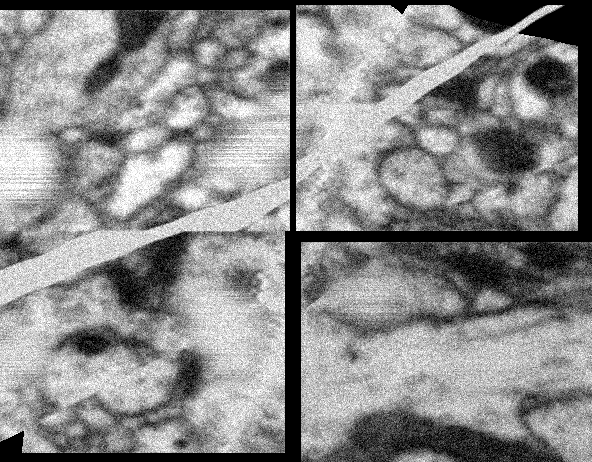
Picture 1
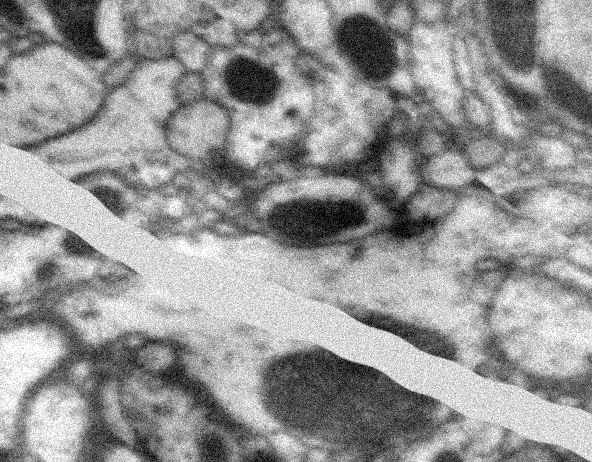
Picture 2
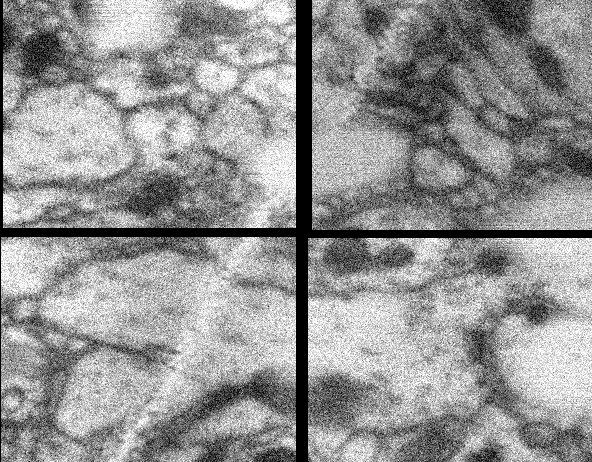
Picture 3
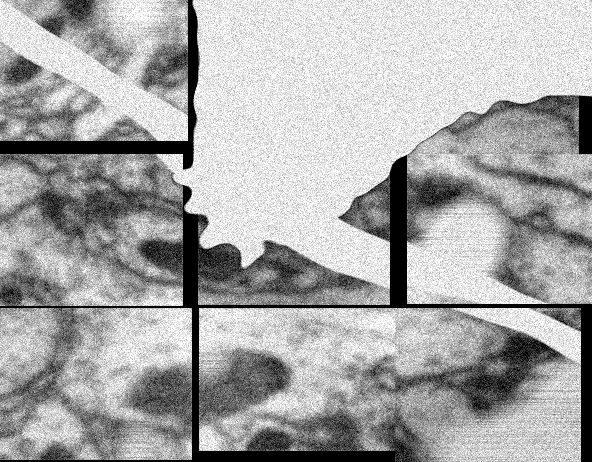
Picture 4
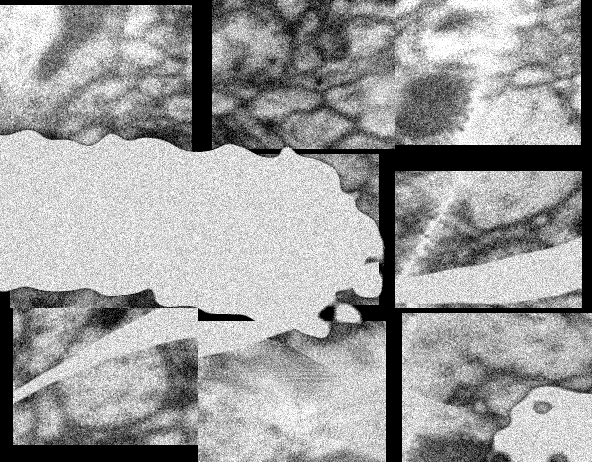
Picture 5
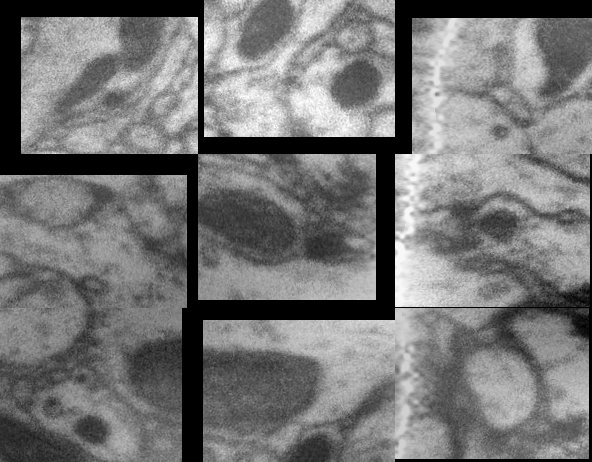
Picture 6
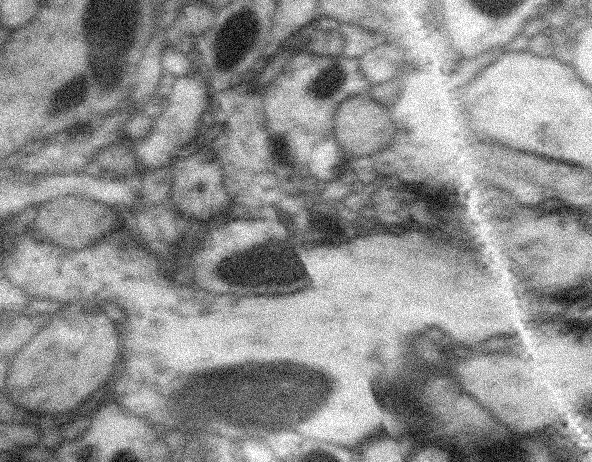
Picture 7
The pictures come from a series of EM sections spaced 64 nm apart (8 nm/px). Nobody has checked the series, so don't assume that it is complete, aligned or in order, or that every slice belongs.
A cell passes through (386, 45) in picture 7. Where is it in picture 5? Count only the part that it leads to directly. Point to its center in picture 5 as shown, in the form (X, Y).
(386, 123)

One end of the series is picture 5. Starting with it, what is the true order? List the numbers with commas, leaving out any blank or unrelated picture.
5, 1, 3, 4, 7, 6, 2

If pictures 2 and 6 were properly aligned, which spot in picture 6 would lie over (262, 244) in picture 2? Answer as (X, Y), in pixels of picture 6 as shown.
(304, 267)

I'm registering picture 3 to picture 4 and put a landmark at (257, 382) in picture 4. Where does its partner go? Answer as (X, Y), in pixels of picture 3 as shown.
(289, 396)

